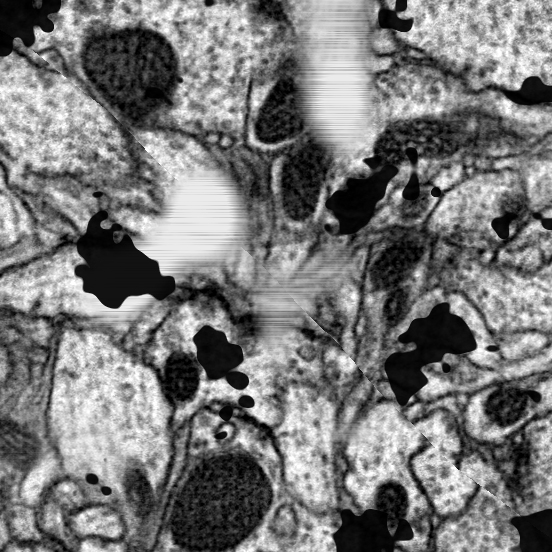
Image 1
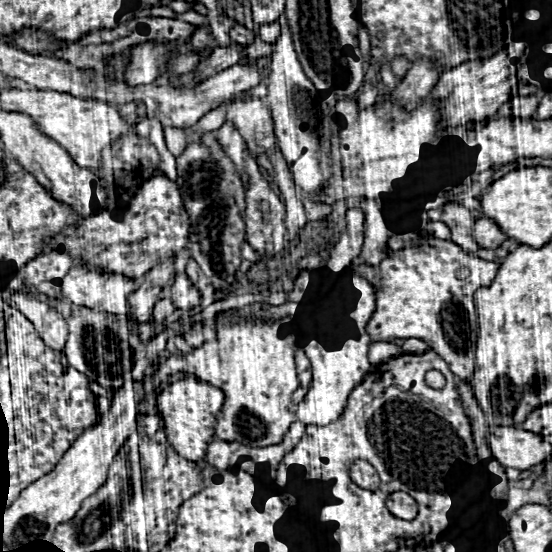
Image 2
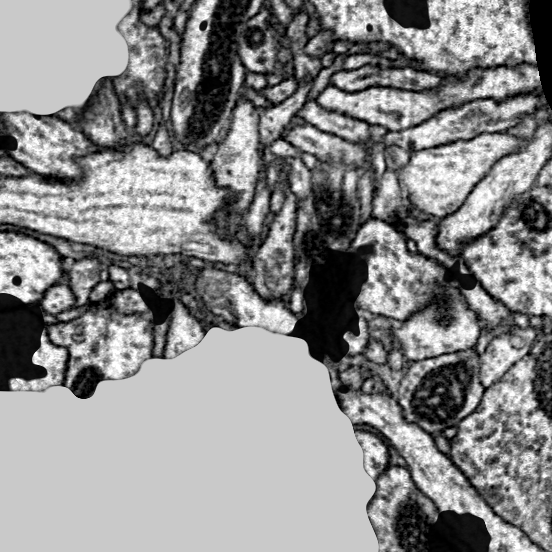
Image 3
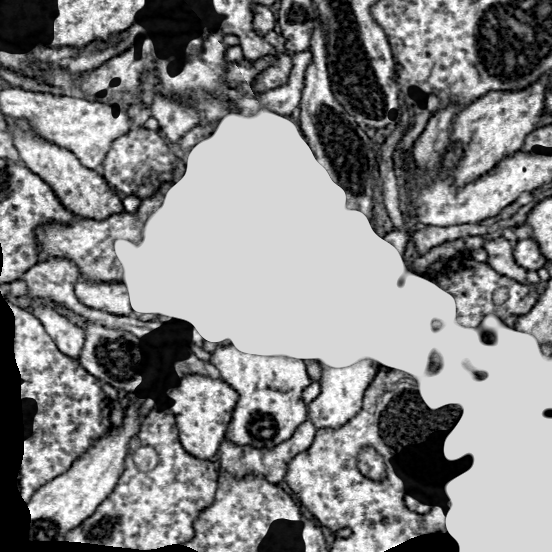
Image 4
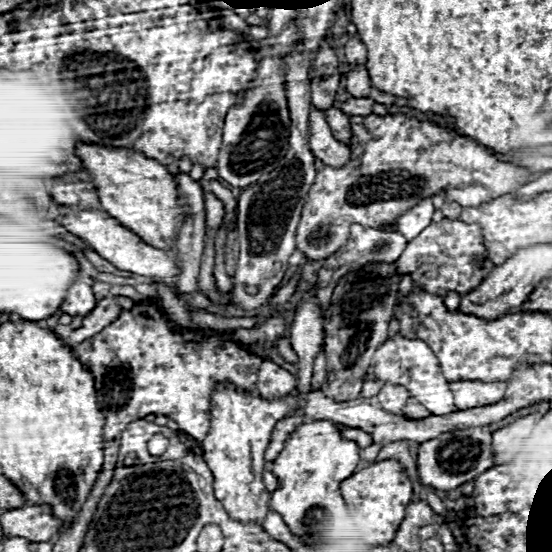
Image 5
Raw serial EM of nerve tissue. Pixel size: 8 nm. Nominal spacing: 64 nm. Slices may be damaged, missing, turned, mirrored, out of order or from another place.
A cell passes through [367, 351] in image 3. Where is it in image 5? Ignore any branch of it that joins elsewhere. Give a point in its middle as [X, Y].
[414, 410]

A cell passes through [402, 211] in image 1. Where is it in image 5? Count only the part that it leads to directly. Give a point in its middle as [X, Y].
[367, 245]

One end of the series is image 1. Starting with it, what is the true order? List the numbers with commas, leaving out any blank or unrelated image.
1, 5, 4, 2, 3

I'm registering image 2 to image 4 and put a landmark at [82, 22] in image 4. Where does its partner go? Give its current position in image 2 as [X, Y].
[76, 21]

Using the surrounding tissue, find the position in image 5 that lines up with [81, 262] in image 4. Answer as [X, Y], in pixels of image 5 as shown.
[502, 357]

